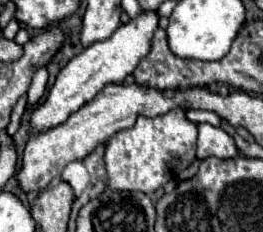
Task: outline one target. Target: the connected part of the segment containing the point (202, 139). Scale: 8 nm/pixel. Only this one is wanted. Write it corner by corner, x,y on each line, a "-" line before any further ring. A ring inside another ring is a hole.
199,123
199,139
197,139
197,157
207,159
211,155
219,159
235,157
239,151
233,143
233,137
227,135
221,127
213,127
209,123

